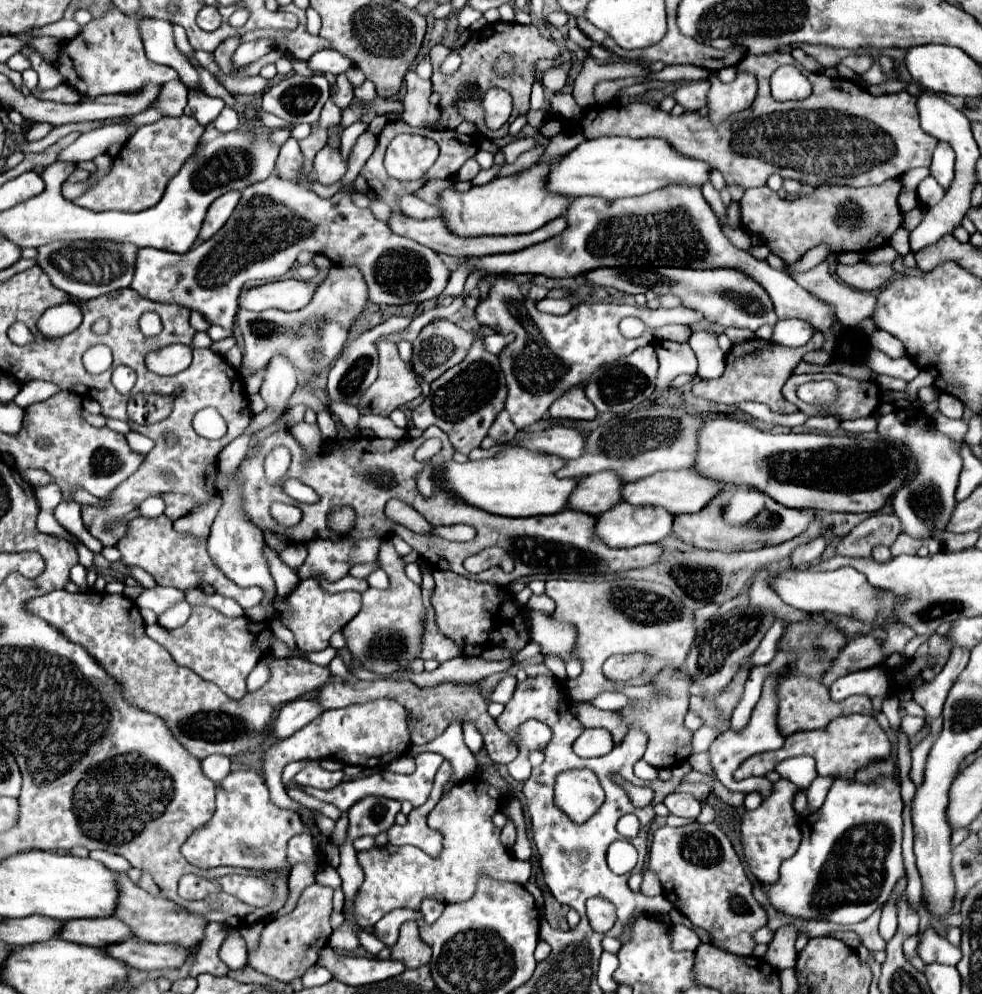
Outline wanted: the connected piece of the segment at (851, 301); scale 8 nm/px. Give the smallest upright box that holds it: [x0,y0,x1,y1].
[795,261,877,329]

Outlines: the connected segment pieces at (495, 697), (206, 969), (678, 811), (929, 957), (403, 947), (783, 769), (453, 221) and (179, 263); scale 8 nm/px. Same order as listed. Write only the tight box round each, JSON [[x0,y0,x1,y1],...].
[[487,673,517,705],[189,923,229,977],[663,791,701,817],[919,929,961,965],[391,921,431,967],[775,755,817,789],[439,163,571,237],[131,131,449,329]]

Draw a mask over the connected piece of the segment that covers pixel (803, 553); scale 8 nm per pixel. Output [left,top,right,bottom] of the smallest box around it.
[791,535,827,569]

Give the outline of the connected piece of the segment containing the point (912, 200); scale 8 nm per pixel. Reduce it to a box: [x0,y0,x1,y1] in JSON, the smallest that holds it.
[899,191,919,213]

